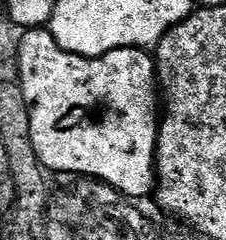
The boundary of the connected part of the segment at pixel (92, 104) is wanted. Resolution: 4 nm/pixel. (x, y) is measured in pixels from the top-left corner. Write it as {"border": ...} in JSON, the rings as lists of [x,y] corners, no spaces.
{"border":[[[30,29],[25,32],[26,36],[21,36],[20,45],[19,45],[19,73],[22,75],[23,91],[24,97],[27,99],[27,105],[30,107],[30,117],[31,117],[31,141],[32,145],[35,146],[35,152],[38,154],[38,160],[41,163],[42,167],[45,168],[47,172],[51,171],[67,171],[70,175],[82,175],[78,177],[89,177],[94,181],[101,181],[106,184],[108,187],[115,187],[121,195],[126,196],[127,199],[131,201],[139,201],[145,195],[153,196],[156,191],[156,168],[154,166],[154,158],[156,157],[156,149],[158,148],[158,124],[160,122],[160,84],[156,74],[156,63],[153,58],[150,59],[145,50],[136,48],[136,47],[122,47],[116,48],[114,51],[109,52],[104,56],[96,56],[94,58],[86,58],[80,55],[73,55],[68,53],[63,47],[57,43],[54,39],[54,35],[48,29]]]}

